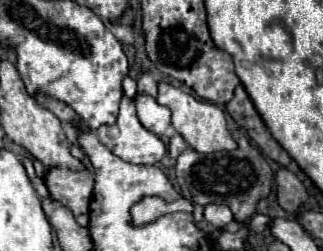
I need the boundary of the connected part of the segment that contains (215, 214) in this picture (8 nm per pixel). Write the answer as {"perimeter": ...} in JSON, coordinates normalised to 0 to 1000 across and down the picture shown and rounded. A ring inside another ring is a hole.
{"perimeter":[[[638,813],[638,821],[632,821],[632,869],[638,869],[663,908],[675,908],[675,916],[687,916],[700,892],[712,892],[712,884],[724,876],[712,829],[693,821],[693,813],[681,813],[681,821],[675,821],[675,813]]]}

